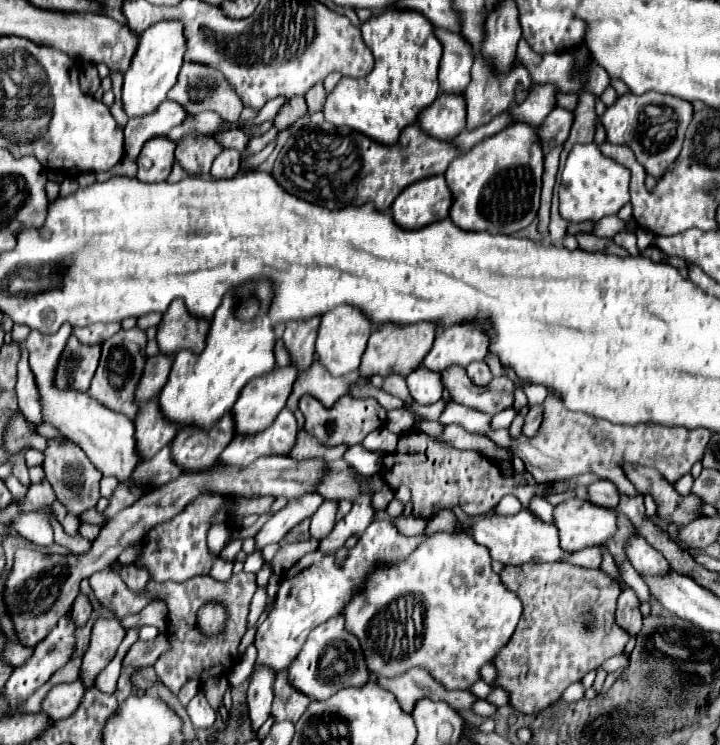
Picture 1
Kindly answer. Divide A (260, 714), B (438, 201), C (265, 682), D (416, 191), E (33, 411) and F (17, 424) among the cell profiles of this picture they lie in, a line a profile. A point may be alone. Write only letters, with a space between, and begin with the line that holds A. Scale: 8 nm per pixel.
A C
B D
E
F

